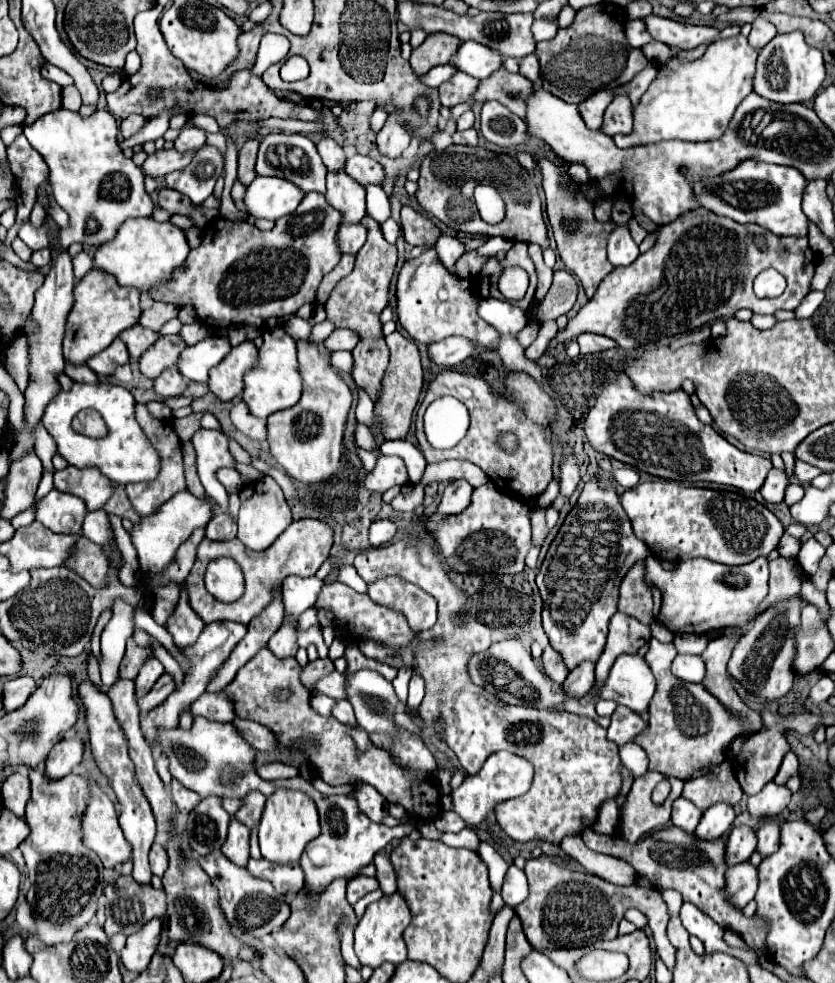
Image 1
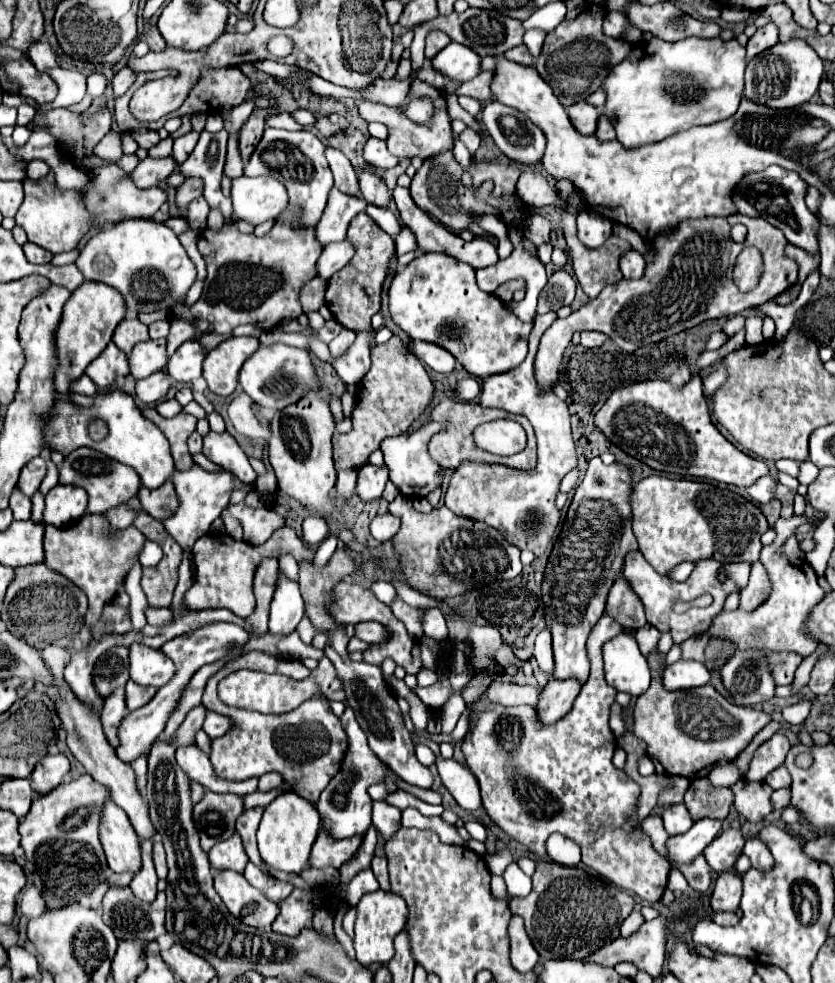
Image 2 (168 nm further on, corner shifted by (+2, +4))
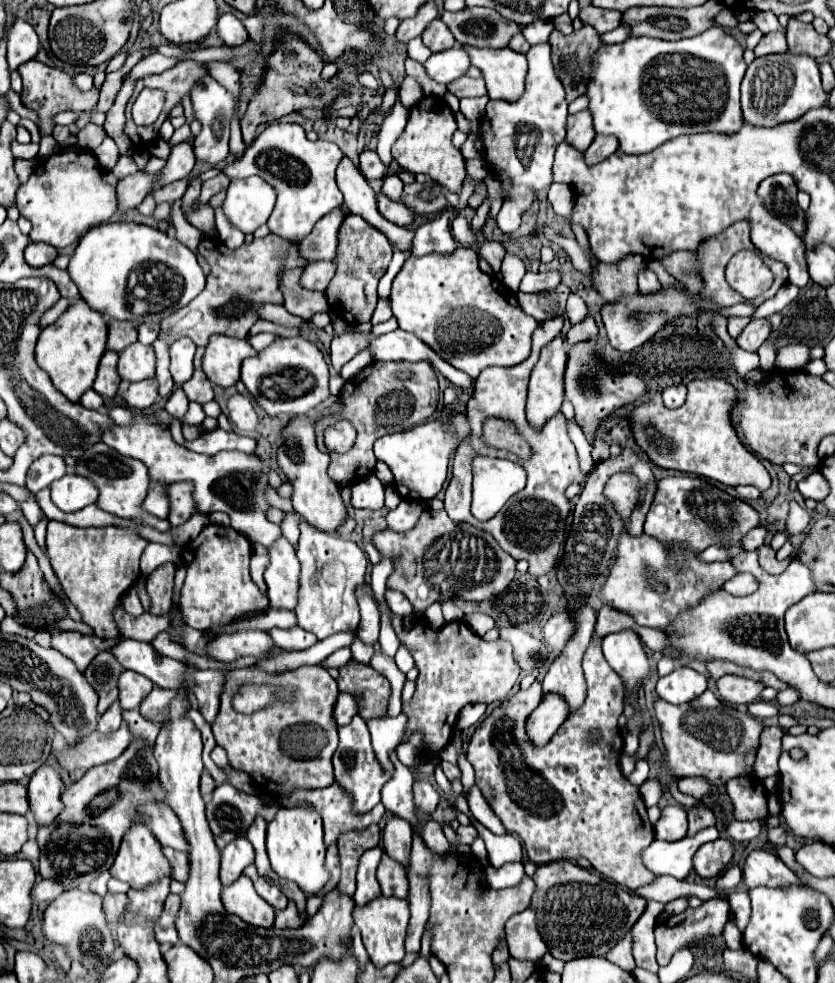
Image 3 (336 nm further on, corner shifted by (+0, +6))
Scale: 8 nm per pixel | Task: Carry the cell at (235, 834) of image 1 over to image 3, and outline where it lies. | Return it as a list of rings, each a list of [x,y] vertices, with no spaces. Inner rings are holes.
[[[236,838],[222,850],[220,880],[222,886],[230,886],[246,866],[254,864],[254,850],[248,838]]]

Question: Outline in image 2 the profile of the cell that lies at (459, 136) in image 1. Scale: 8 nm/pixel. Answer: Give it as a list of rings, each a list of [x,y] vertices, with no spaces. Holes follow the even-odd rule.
[[[466,128],[466,130],[460,134],[460,140],[466,144],[466,148],[470,150],[470,154],[474,156],[474,152],[476,152],[478,146],[480,146],[480,134],[476,134],[476,130],[472,130],[472,128]]]

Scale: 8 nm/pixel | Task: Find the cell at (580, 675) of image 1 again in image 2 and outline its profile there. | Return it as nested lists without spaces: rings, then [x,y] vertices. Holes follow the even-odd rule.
[[[550,680],[538,702],[538,716],[544,724],[552,724],[566,716],[572,708],[572,702],[576,700],[582,684],[578,680]]]

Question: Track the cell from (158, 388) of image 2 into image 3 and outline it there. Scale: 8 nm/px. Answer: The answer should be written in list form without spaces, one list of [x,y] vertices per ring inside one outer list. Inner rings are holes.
[[[154,378],[132,382],[128,390],[122,392],[122,400],[126,402],[126,406],[138,408],[138,410],[150,408],[156,402],[156,398],[158,398],[158,384]]]

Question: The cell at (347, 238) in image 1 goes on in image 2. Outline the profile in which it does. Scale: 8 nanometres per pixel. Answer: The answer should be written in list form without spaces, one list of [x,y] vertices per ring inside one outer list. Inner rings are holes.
[[[342,240],[342,242],[334,242],[328,244],[322,252],[322,256],[318,258],[318,276],[322,278],[330,278],[332,274],[336,274],[342,266],[346,266],[354,256],[354,246],[350,246],[350,240]]]

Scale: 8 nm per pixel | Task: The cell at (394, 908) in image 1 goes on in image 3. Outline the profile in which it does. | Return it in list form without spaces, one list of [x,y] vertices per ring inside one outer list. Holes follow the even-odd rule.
[[[374,898],[366,906],[356,906],[354,910],[354,922],[362,932],[362,942],[370,954],[370,960],[374,966],[386,966],[390,962],[402,962],[406,950],[404,950],[404,938],[406,938],[406,926],[408,926],[408,902],[402,898]]]

